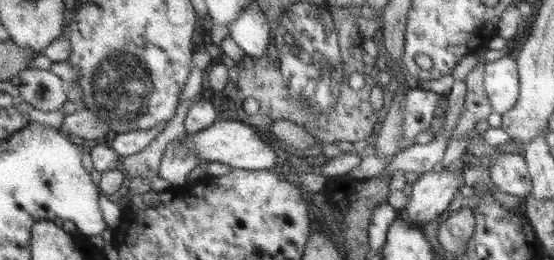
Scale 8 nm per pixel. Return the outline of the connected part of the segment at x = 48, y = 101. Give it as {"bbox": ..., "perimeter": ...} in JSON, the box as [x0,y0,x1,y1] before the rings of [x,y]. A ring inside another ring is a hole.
{"bbox":[18,67,67,112],"perimeter":[[[26,67],[19,74],[18,92],[22,101],[44,112],[63,108],[67,100],[67,83],[51,69]]]}

